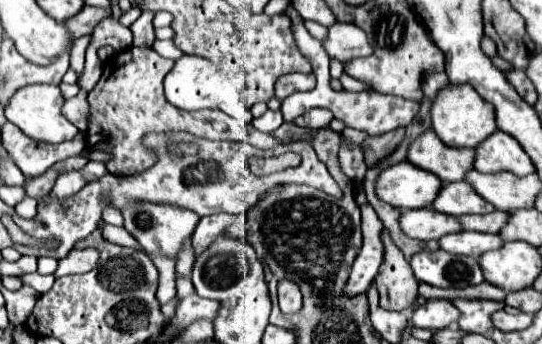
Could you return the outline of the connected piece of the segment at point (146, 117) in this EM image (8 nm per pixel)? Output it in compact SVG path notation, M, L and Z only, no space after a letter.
M129 47L111 59L103 63L103 75L99 83L89 91L89 105L91 105L91 121L89 121L89 131L87 131L87 147L89 149L101 149L101 151L111 151L115 157L113 161L107 163L107 169L113 175L123 175L123 173L141 173L143 169L151 167L155 161L155 155L143 147L143 137L147 133L167 133L167 131L187 131L195 137L203 139L225 139L225 141L245 141L253 139L253 135L263 135L257 131L253 125L241 125L237 119L229 115L221 115L219 111L181 111L173 107L165 95L163 95L163 79L165 75L173 69L173 61L157 55L151 47Z

